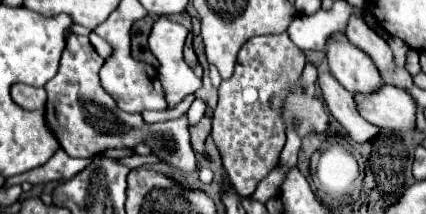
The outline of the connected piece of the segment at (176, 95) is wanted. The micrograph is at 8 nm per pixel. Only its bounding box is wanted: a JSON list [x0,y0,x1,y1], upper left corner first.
[148,17,202,109]

